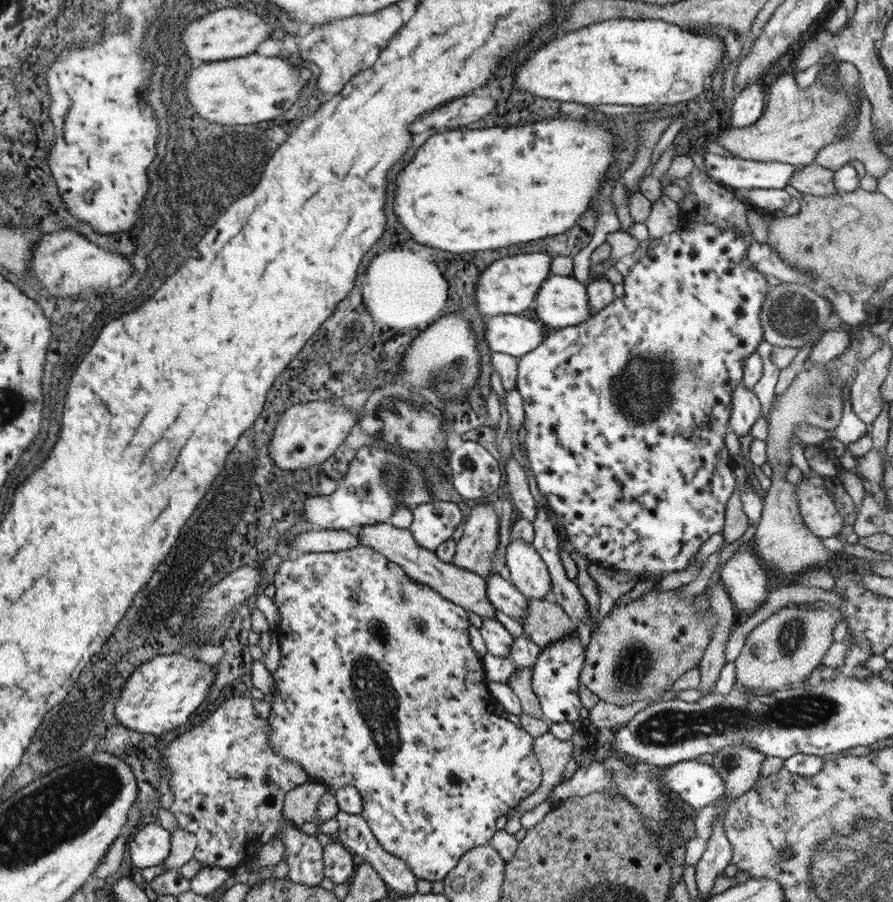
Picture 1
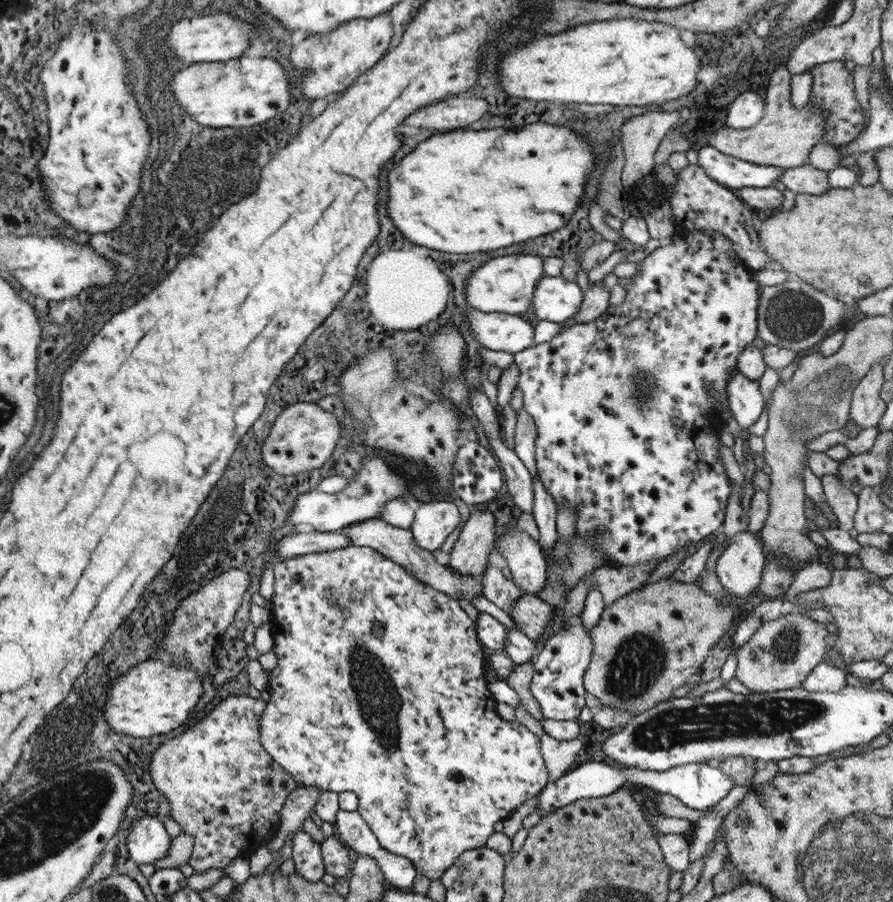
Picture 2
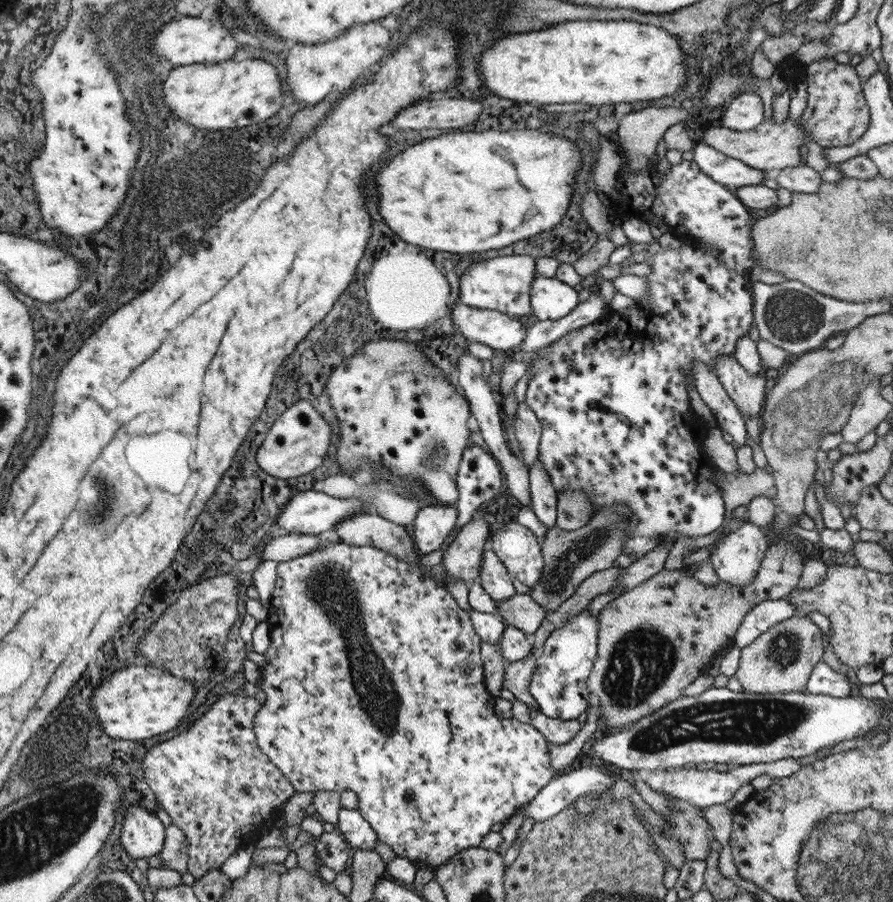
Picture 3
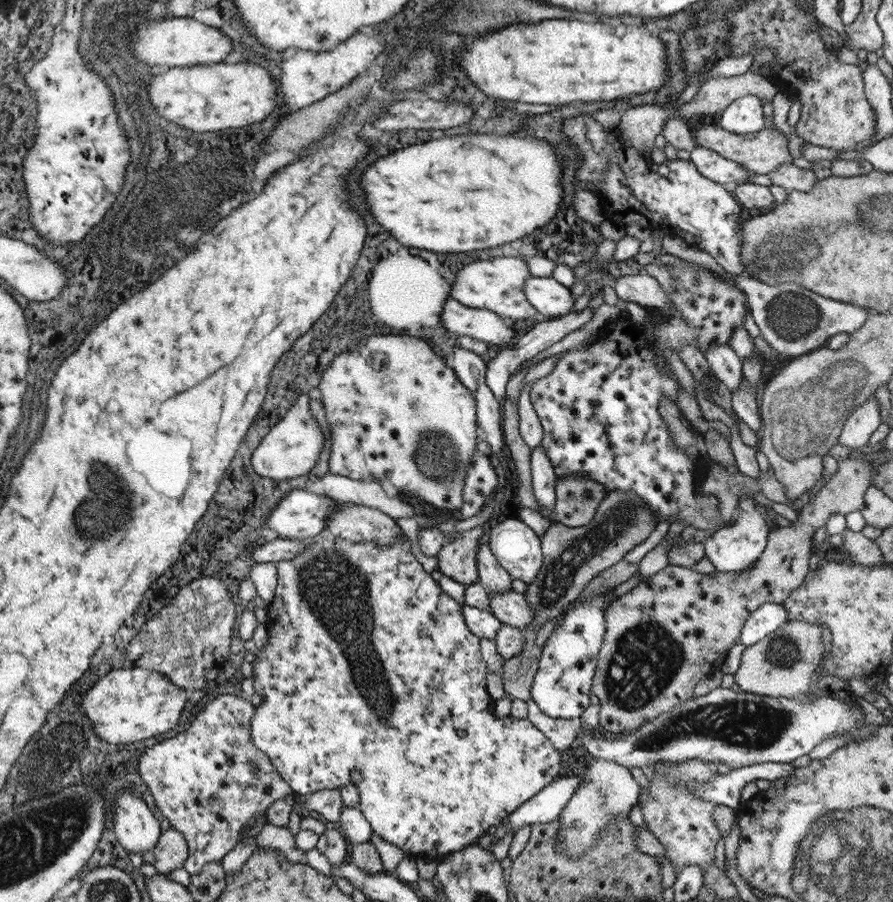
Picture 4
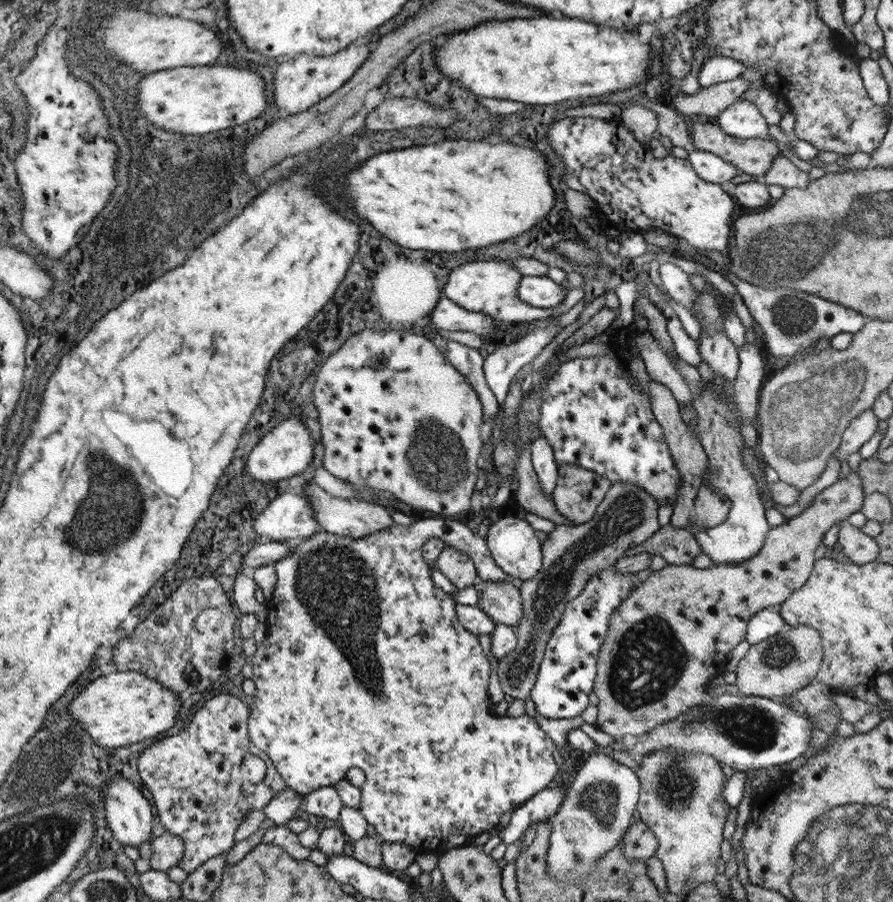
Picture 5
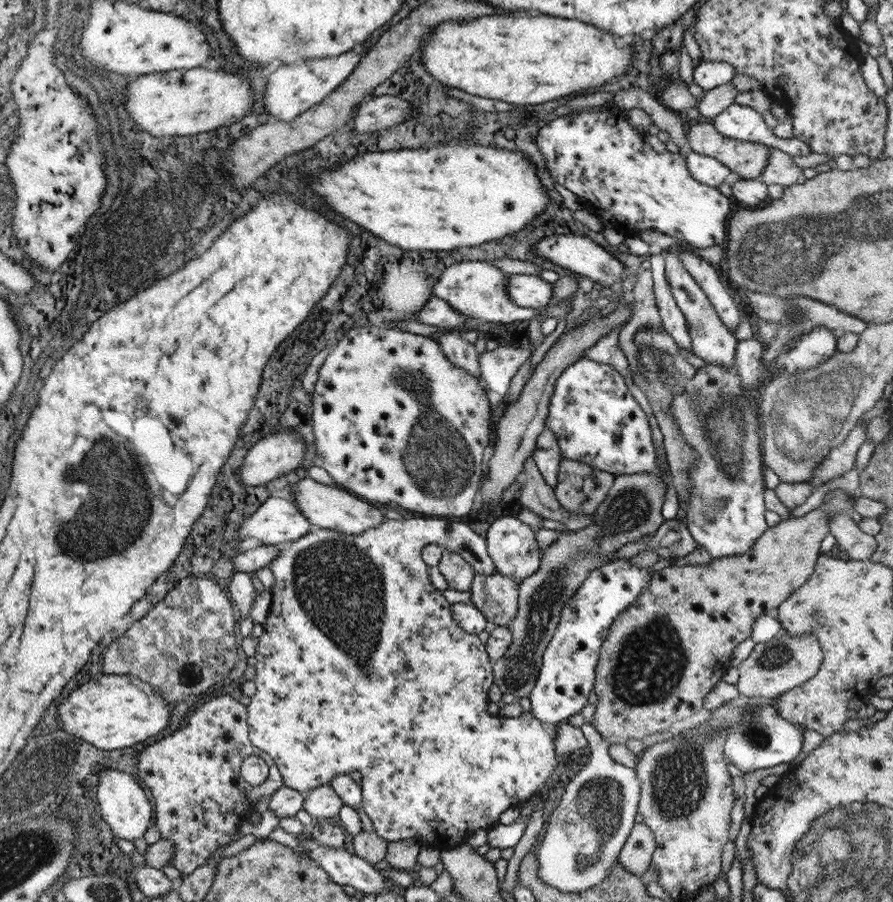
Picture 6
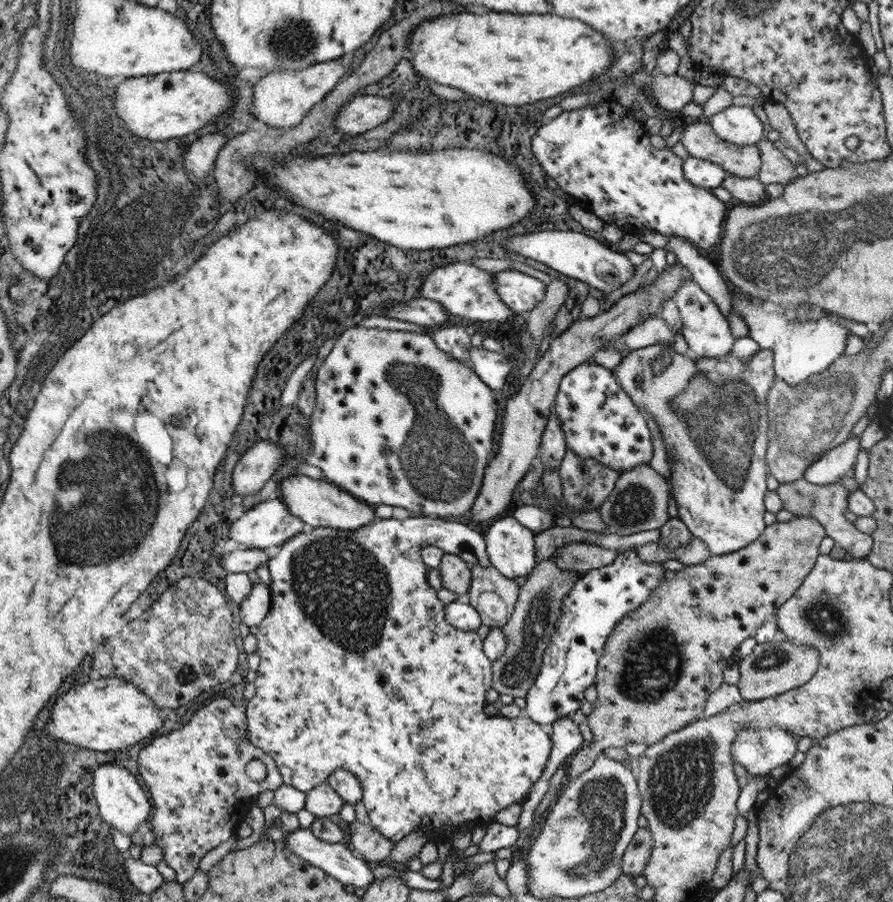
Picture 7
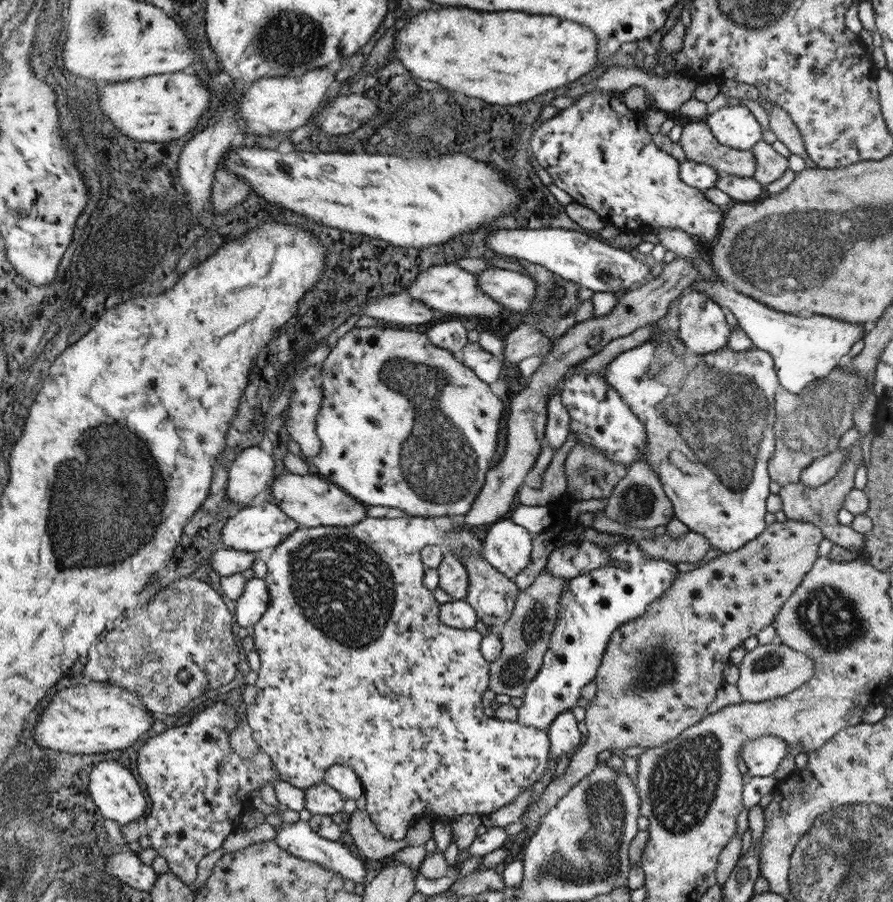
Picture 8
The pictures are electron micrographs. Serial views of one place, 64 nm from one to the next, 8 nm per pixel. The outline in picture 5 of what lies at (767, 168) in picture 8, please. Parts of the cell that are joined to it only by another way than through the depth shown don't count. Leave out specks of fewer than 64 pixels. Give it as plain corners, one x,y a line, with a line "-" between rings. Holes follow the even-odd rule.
781,154
775,156
771,168
761,176
763,184
777,184
781,188
805,188
811,180
807,176
809,172
801,172
799,168
795,168
795,164
791,164
787,158
783,158

